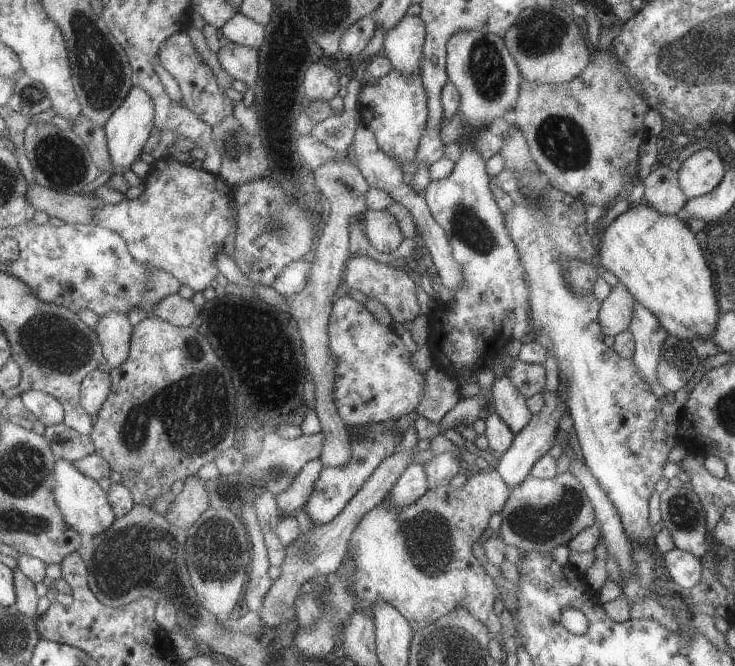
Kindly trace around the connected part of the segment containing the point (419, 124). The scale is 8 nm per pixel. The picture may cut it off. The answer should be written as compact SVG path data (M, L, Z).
M394 68L387 76L377 79L376 85L363 85L358 97L362 122L375 132L381 150L400 165L415 164L423 134L427 134L430 125L429 95L422 72L411 76Z

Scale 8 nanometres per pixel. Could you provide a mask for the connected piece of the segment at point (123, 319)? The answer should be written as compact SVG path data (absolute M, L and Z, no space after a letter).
M111 312L99 318L98 335L104 350L106 364L112 369L125 364L132 349L134 326L127 313Z

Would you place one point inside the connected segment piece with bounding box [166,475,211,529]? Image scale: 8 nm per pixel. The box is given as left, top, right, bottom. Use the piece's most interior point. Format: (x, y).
(193, 500)

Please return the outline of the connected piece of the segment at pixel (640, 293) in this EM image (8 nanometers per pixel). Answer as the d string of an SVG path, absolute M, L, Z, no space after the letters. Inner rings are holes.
M645 202L628 206L620 212L607 227L597 244L595 263L599 270L611 272L619 284L631 293L632 299L647 308L659 321L668 335L679 340L693 340L694 337L708 339L713 334L715 322L719 318L719 306L715 289L711 282L711 270L695 241L695 235L678 214L659 214Z

